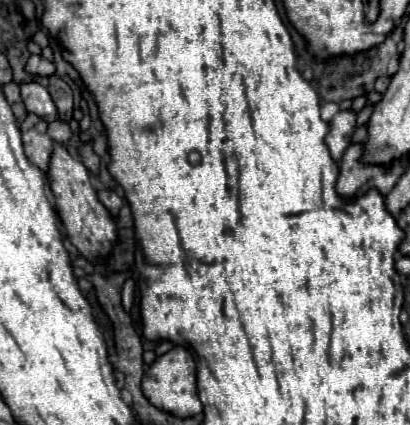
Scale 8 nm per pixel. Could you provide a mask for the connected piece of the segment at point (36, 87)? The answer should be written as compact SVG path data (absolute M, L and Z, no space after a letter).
M29 82L29 84L21 84L21 98L25 104L25 110L31 114L37 114L39 118L53 122L57 118L57 108L47 92L47 88L43 88L37 82Z

